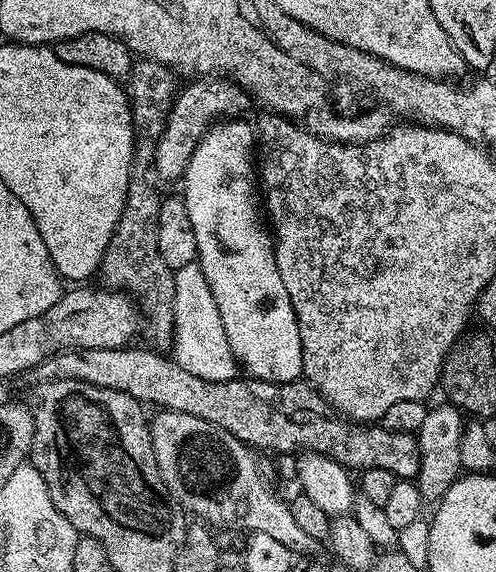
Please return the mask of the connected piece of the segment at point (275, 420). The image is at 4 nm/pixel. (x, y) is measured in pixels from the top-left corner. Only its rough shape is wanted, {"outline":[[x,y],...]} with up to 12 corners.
{"outline":[[153,348],[62,350],[81,380],[256,451],[418,479],[416,435],[348,422],[306,381],[203,380]]}

